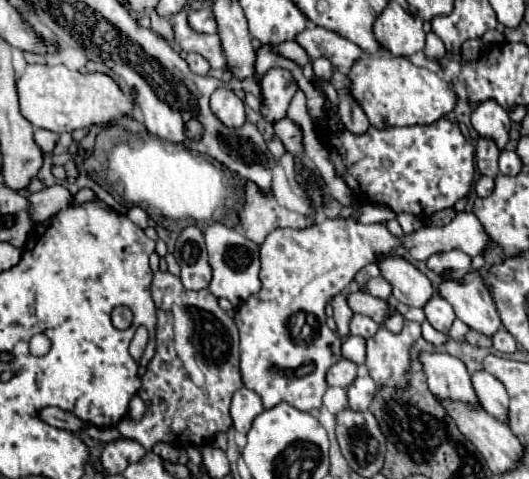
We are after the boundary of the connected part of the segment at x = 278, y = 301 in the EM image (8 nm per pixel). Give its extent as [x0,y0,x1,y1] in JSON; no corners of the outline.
[234,89,488,412]

